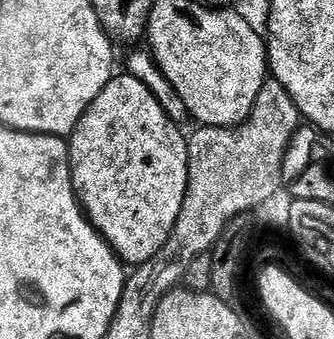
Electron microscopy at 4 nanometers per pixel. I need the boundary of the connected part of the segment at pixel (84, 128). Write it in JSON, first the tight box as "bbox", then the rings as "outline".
{"bbox":[67,73,188,265],"outline":[[[127,73],[117,74],[102,89],[102,93],[98,93],[98,97],[88,108],[84,110],[84,115],[78,121],[78,125],[72,130],[70,138],[67,140],[68,158],[72,165],[72,185],[76,189],[76,194],[82,204],[83,210],[86,212],[97,231],[104,236],[104,240],[115,249],[117,255],[125,264],[137,263],[143,265],[163,249],[168,238],[170,238],[175,222],[182,210],[183,199],[187,193],[187,149],[188,141],[183,131],[177,124],[172,123],[170,117],[162,109],[162,105],[154,97],[154,93],[150,91],[138,78]]]}

